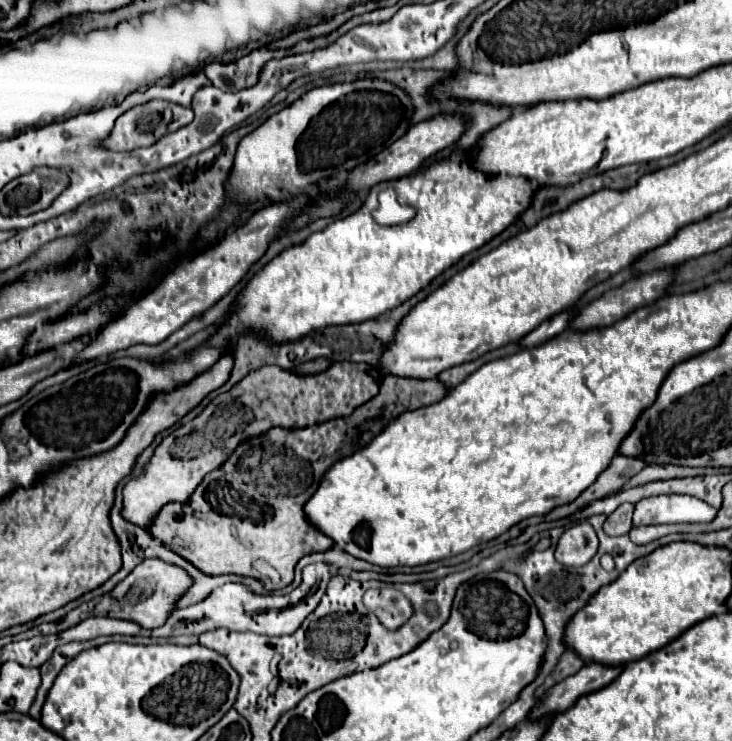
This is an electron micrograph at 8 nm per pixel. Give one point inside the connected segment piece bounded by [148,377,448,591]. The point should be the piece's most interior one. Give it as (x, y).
(250, 508)

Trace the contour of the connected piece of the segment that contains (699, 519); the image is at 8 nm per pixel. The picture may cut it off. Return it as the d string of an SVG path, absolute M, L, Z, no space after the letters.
M660 495L660 497L646 497L634 505L632 525L660 525L660 523L708 523L716 517L716 509L708 507L702 499L690 495Z

